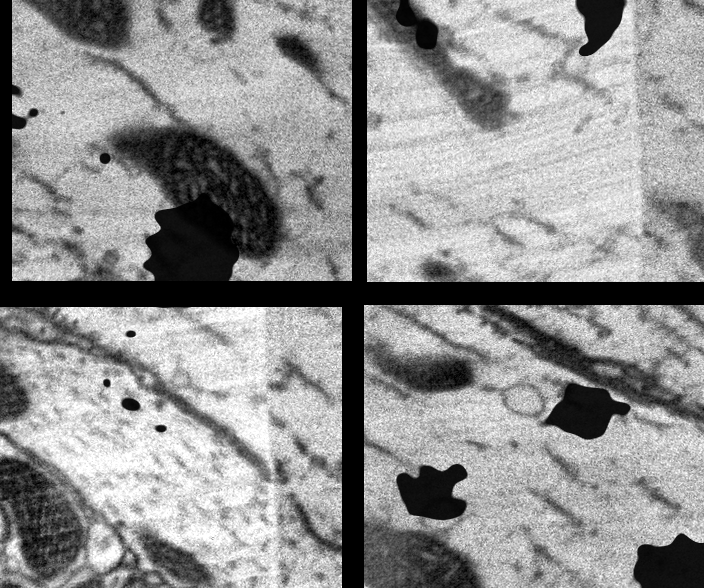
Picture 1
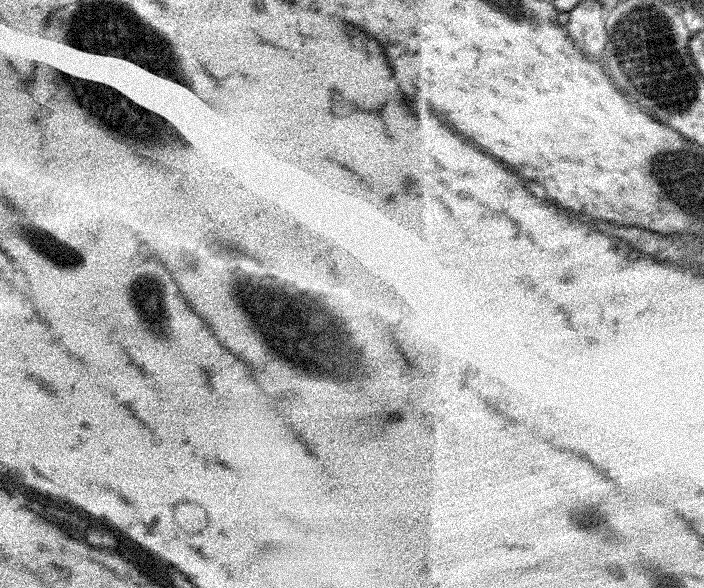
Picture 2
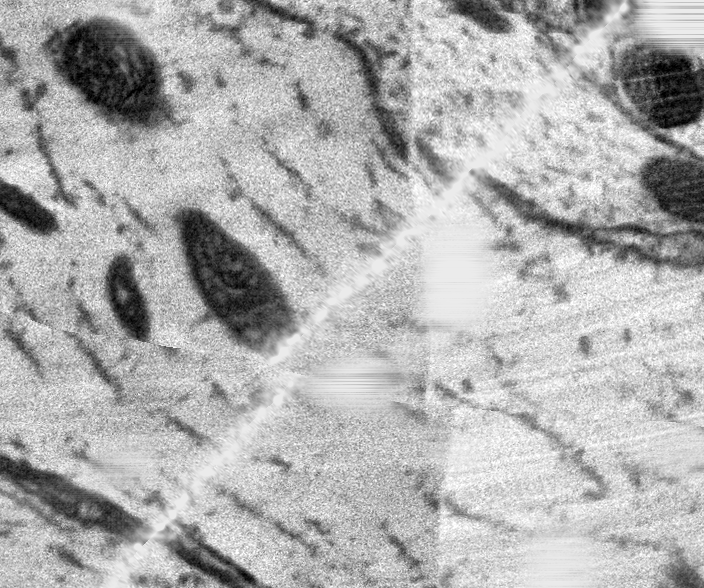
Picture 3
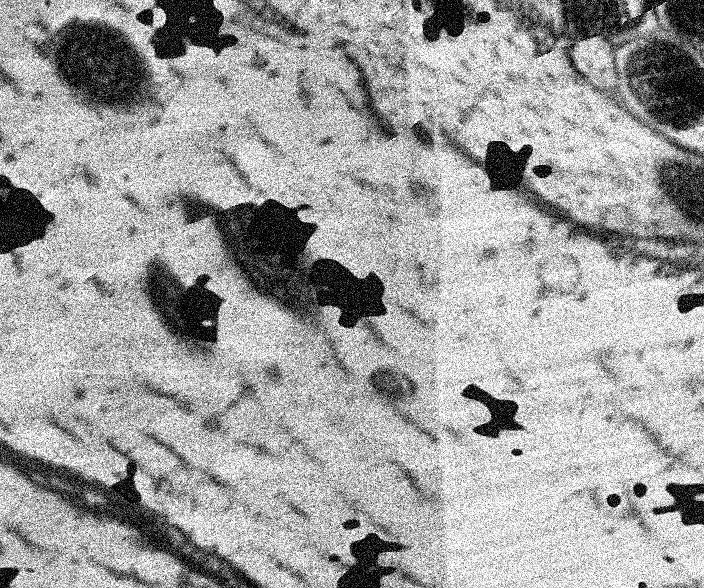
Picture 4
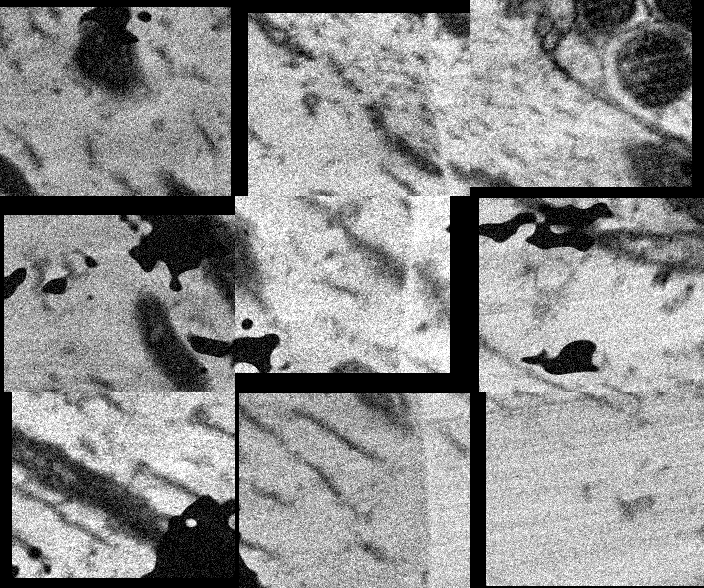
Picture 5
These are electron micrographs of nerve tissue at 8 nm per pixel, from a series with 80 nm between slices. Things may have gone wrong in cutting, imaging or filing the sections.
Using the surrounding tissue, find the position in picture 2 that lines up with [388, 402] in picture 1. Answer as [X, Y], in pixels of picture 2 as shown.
[327, 528]

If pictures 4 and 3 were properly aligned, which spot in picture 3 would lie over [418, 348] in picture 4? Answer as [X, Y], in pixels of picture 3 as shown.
[408, 348]

